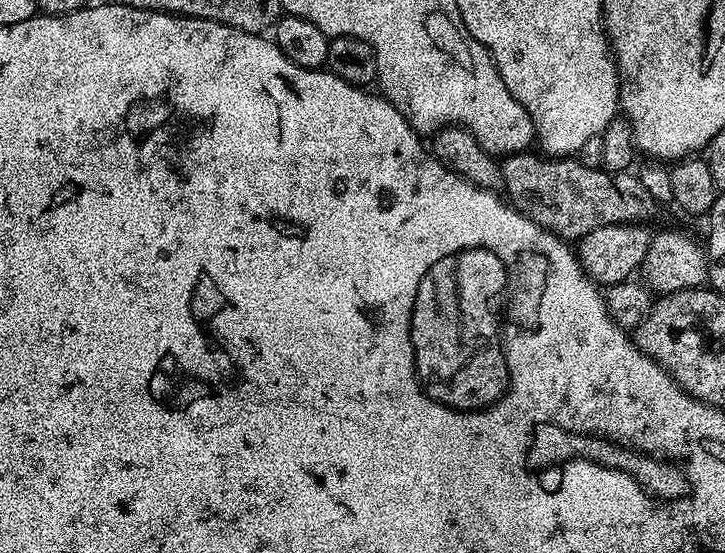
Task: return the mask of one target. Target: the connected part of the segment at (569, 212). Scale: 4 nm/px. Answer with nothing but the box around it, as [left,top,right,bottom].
[499,150,658,242]

